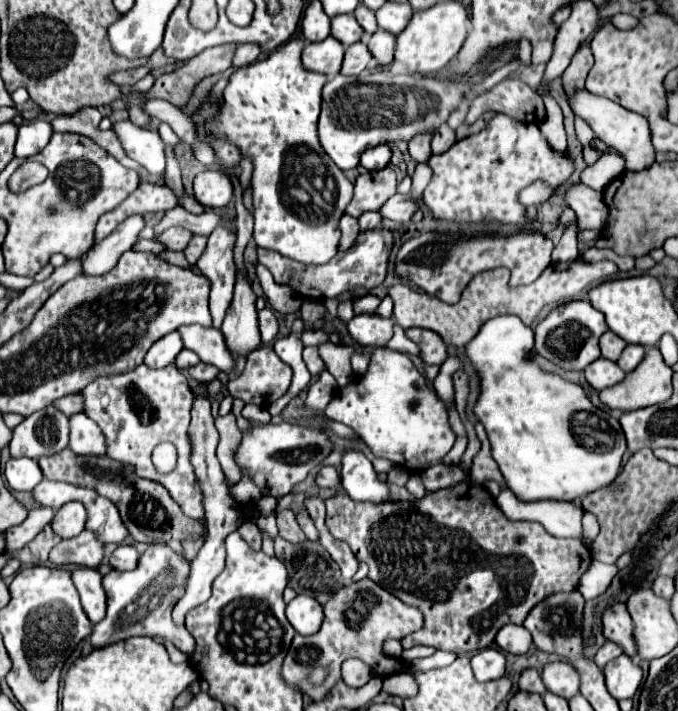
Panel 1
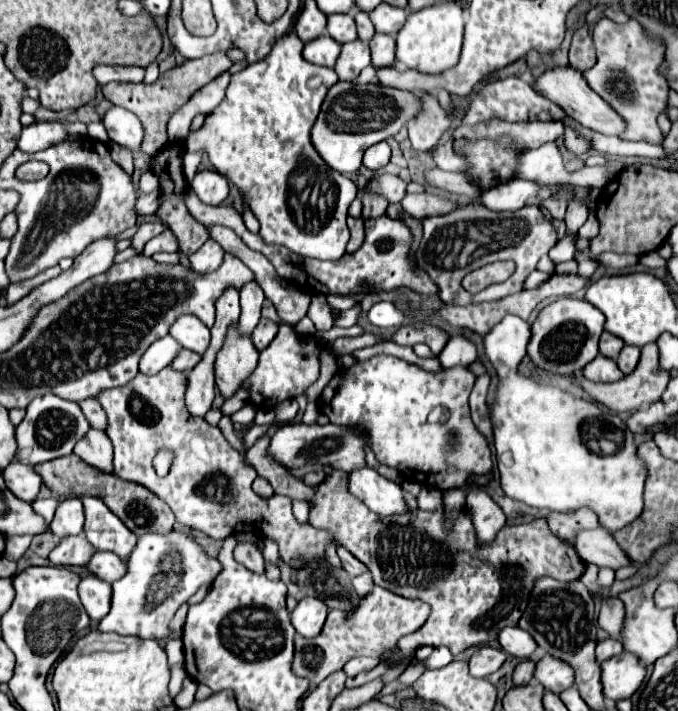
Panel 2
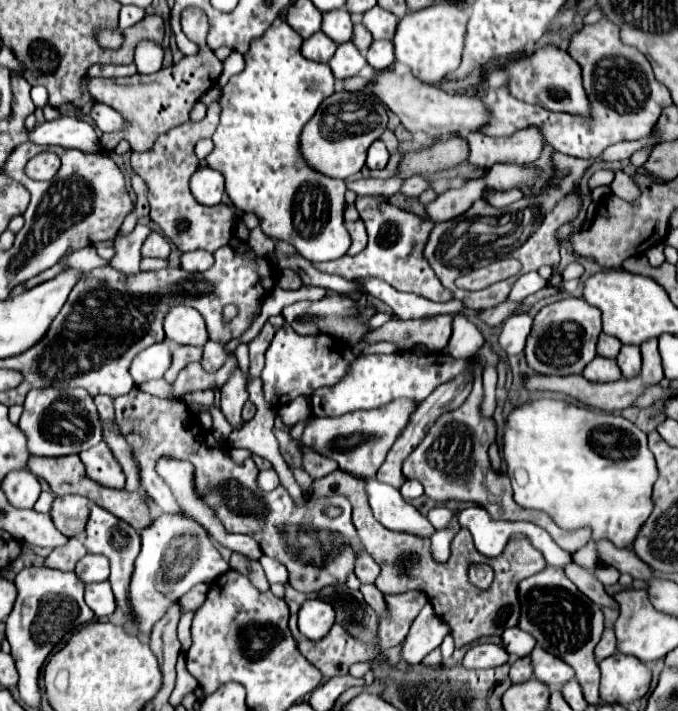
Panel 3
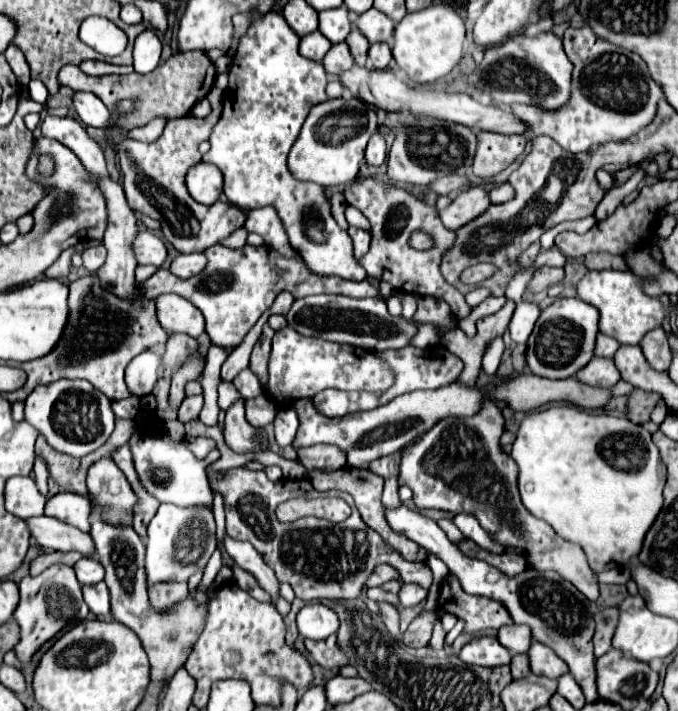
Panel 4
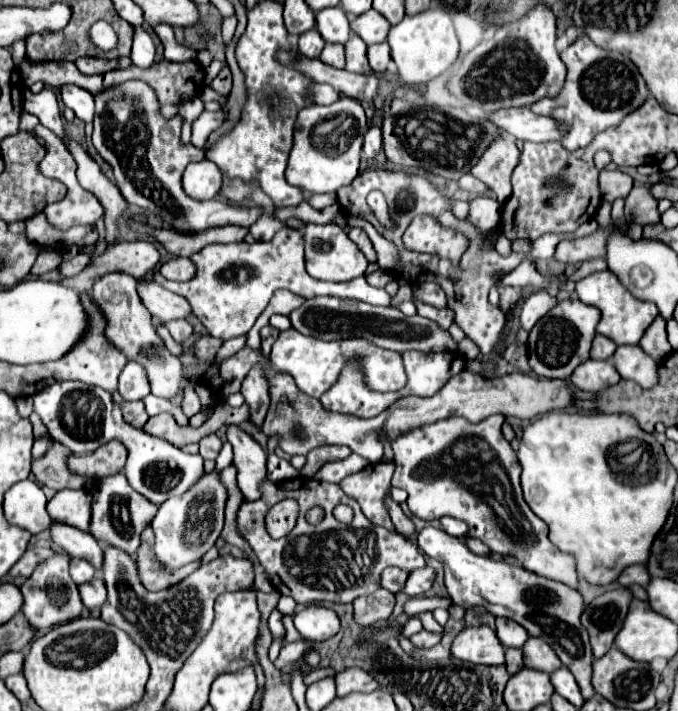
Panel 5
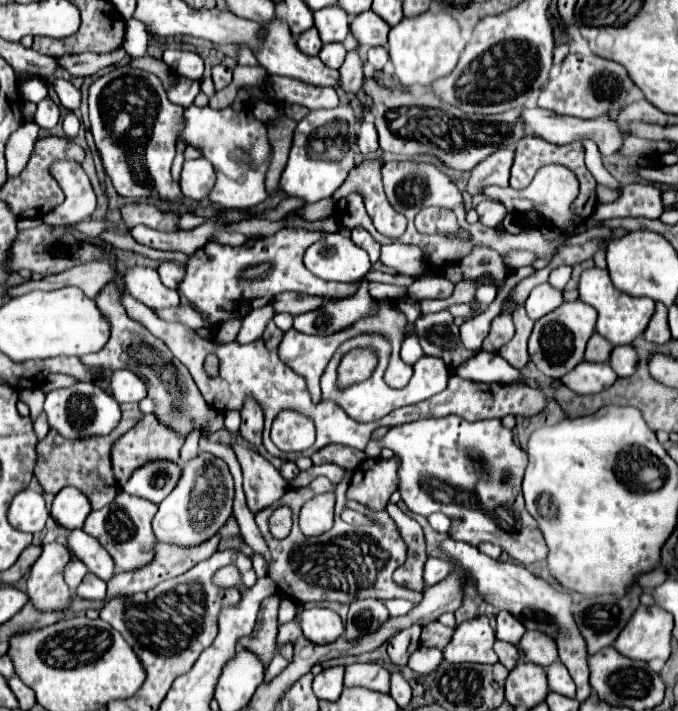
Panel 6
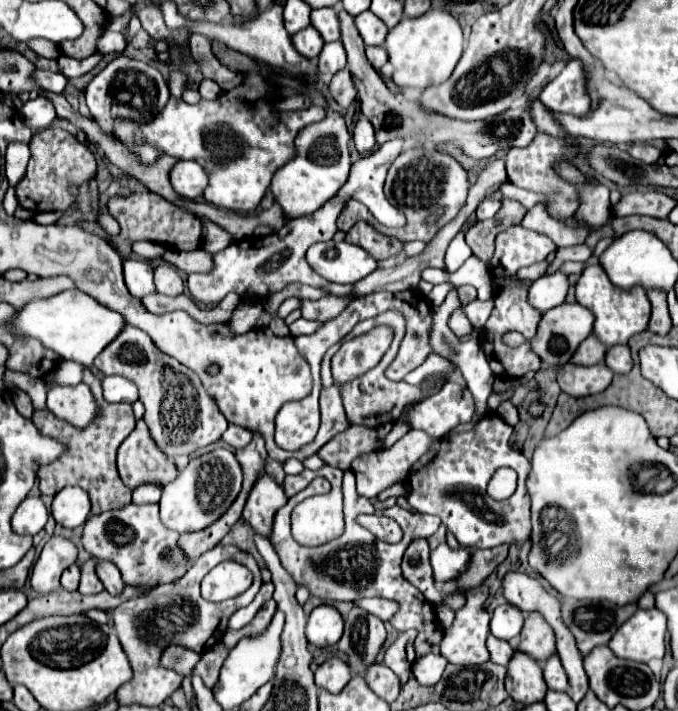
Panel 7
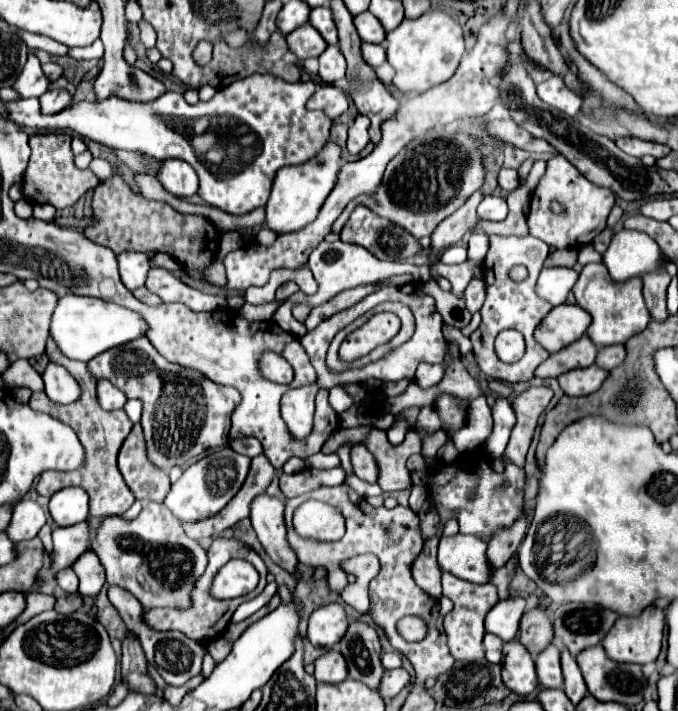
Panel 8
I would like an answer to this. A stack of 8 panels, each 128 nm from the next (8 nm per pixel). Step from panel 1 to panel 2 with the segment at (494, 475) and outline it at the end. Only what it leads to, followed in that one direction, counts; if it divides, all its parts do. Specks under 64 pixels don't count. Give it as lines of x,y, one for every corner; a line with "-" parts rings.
480,376
476,380
472,394
470,394
470,410
472,410
472,422
476,424
480,434
484,434
484,438
490,444
492,442
492,424
488,418
488,404
486,404
488,384
490,384
490,376

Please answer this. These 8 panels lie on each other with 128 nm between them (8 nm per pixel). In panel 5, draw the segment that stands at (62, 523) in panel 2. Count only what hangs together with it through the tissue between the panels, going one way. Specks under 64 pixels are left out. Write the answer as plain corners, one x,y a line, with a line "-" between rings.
60,490
48,502
48,514
56,522
76,526
78,530
90,530
90,500
84,490

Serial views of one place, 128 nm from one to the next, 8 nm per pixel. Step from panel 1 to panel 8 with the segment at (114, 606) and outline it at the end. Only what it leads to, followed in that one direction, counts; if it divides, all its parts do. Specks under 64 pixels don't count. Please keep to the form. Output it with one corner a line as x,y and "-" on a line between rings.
228,446
220,448
220,450
204,456
202,460
198,460
196,464
192,464
190,468
184,470
180,480
172,484
172,490
168,492
168,496
164,500
164,506
180,522
206,520
206,518
214,516
216,512
220,512
236,496
236,492
244,484
244,478
248,474
248,466
250,466
250,458
248,456
236,454

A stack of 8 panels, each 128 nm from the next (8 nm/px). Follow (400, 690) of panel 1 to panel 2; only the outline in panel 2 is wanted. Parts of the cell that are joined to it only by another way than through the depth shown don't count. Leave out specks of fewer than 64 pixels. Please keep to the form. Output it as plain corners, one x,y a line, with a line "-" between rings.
408,666
408,668
398,676
398,682
410,688
410,686
418,680
418,676
420,676
422,672
424,672
424,668
422,668
422,666

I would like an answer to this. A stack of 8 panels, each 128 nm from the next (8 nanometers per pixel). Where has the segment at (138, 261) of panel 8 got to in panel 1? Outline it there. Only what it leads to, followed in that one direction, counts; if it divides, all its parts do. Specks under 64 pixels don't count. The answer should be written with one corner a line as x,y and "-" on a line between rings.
198,324
182,326
178,330
182,334
184,346
200,356
202,362
216,366
226,374
236,372
236,358
224,344
224,334
216,328
202,328

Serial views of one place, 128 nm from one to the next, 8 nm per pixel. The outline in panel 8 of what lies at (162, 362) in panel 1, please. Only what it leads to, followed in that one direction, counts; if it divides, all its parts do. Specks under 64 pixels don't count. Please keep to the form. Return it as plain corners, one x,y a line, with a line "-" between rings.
98,380
98,402
104,410
116,410
116,408
124,408
124,404
128,402
128,398
124,396
124,392
120,392
120,388
116,388
110,380

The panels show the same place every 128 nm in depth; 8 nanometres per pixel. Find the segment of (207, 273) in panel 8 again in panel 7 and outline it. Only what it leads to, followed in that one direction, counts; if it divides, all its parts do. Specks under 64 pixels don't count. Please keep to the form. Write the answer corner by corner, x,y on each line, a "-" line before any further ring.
168,248
160,258
168,264
174,264
178,270
184,270
186,274
208,272
212,268
212,254
208,254
202,248
192,250
192,252
176,252
176,250

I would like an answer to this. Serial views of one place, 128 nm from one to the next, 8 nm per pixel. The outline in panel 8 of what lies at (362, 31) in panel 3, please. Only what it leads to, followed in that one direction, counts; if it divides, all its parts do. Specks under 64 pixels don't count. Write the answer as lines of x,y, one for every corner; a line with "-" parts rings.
322,84
306,104
310,110
324,110
330,118
338,118
348,110
348,98
342,88
334,84

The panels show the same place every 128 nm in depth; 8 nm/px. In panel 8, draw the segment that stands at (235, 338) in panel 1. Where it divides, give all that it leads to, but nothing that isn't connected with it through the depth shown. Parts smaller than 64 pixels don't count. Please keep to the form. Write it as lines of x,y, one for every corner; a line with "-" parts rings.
268,494
256,496
256,500
252,500
250,520
258,534
262,548
272,558
272,562
276,562
278,566
282,566
284,570
294,574
298,562
286,542
284,502
278,498
272,498

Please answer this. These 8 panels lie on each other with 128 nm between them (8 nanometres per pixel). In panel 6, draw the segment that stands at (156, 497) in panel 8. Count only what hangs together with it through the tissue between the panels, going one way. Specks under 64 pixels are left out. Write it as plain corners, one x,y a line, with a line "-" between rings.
153,414
143,415
142,420
132,430
128,430
124,436
120,436
120,440
116,440
116,444
112,446
110,458
112,458
114,478
118,480
118,484
124,486
128,482
130,474
148,460
154,460
154,458
178,460
182,444
184,444
184,438
180,436
180,432
161,424

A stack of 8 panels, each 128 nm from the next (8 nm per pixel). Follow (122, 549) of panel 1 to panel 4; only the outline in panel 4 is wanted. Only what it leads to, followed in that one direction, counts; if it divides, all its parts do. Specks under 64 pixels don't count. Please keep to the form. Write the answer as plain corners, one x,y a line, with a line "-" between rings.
94,556
80,558
74,564
74,570
76,570
76,578
80,584
96,584
96,582
104,580
104,568
98,562
98,558
94,558

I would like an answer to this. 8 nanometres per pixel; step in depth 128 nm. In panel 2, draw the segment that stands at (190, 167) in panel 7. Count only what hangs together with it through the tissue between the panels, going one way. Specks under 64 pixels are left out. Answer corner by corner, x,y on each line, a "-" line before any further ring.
204,170
198,172
190,184
190,188
196,192
196,196
204,202
204,204
212,204
212,206
220,206
230,192
228,180
224,176
220,176
214,170

